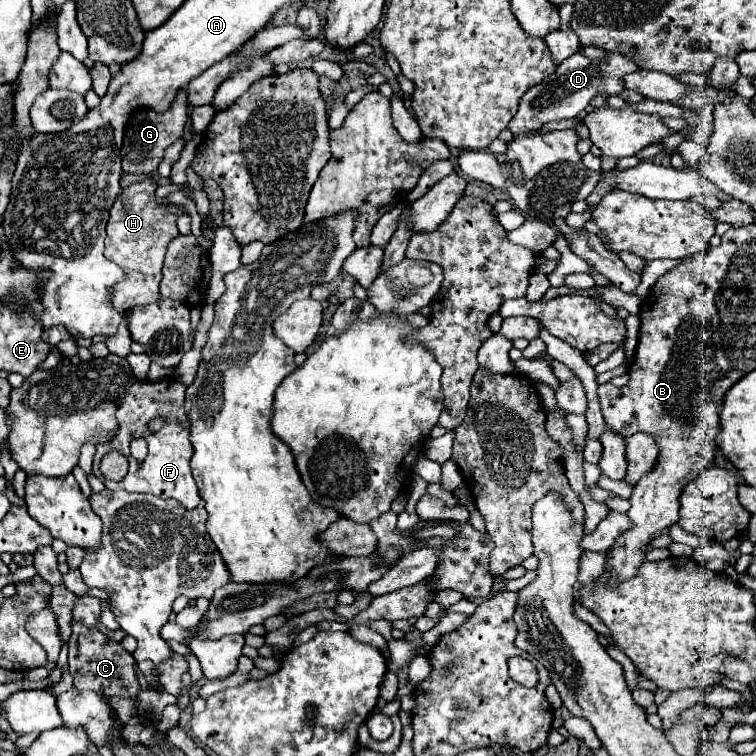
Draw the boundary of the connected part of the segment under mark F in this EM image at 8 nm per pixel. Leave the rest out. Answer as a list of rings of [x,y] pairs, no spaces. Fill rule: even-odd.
[[[172,378],[160,380],[160,382],[150,382],[150,380],[136,382],[128,390],[128,394],[126,394],[126,398],[120,404],[118,414],[116,414],[118,426],[120,426],[116,438],[106,442],[106,444],[100,444],[96,448],[96,454],[94,454],[92,472],[106,484],[106,488],[110,488],[110,490],[124,488],[128,492],[150,492],[150,494],[156,494],[160,498],[174,498],[188,510],[202,504],[202,498],[198,494],[198,488],[196,488],[192,472],[190,472],[192,444],[190,444],[190,422],[188,422],[188,416],[184,410],[184,392],[186,392],[186,386],[180,380],[172,380]],[[154,418],[164,418],[164,426],[158,432],[152,432],[148,428],[148,422]],[[138,436],[142,436],[148,442],[148,456],[142,462],[142,466],[130,456],[130,450],[128,450],[130,440],[138,438]],[[112,450],[118,450],[130,462],[128,474],[120,482],[106,480],[98,468],[102,456],[112,452]]]

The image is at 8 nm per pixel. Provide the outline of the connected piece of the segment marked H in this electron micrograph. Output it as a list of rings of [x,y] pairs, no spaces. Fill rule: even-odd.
[[[152,178],[132,184],[120,194],[120,198],[116,198],[110,210],[104,254],[108,260],[122,266],[126,272],[126,280],[120,282],[112,294],[112,304],[118,312],[128,312],[134,306],[152,304],[158,300],[164,254],[168,242],[178,236],[176,214],[162,208],[162,204],[156,200],[154,190],[156,190],[156,182]]]

